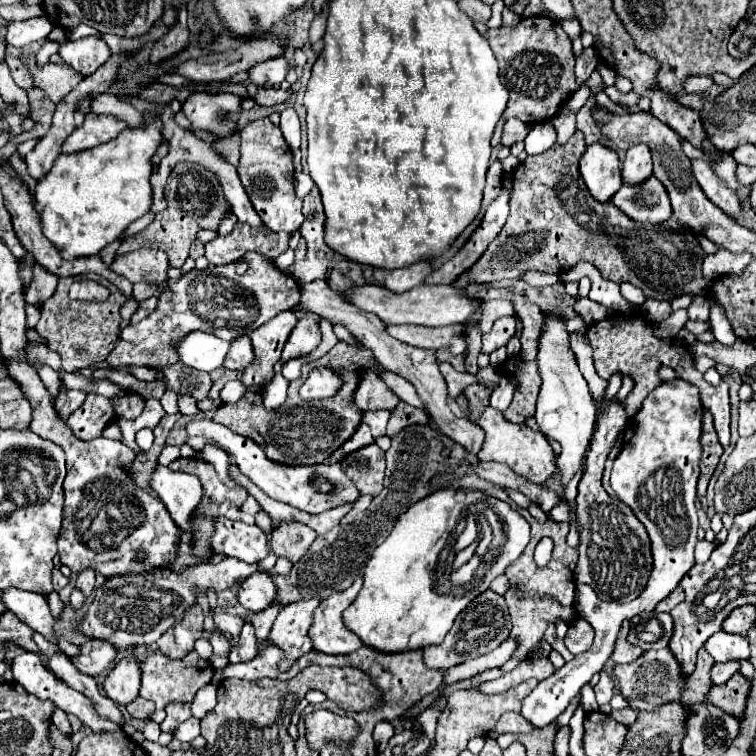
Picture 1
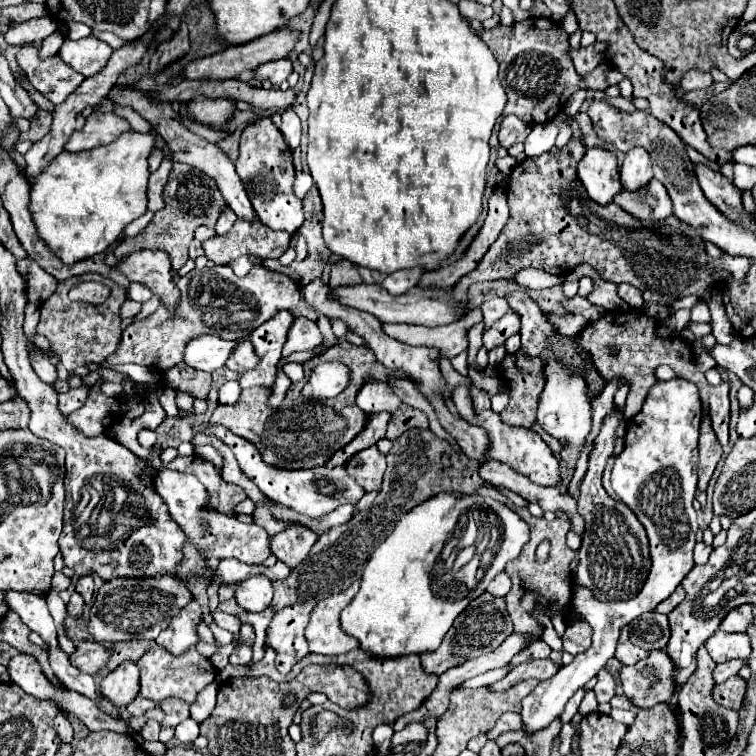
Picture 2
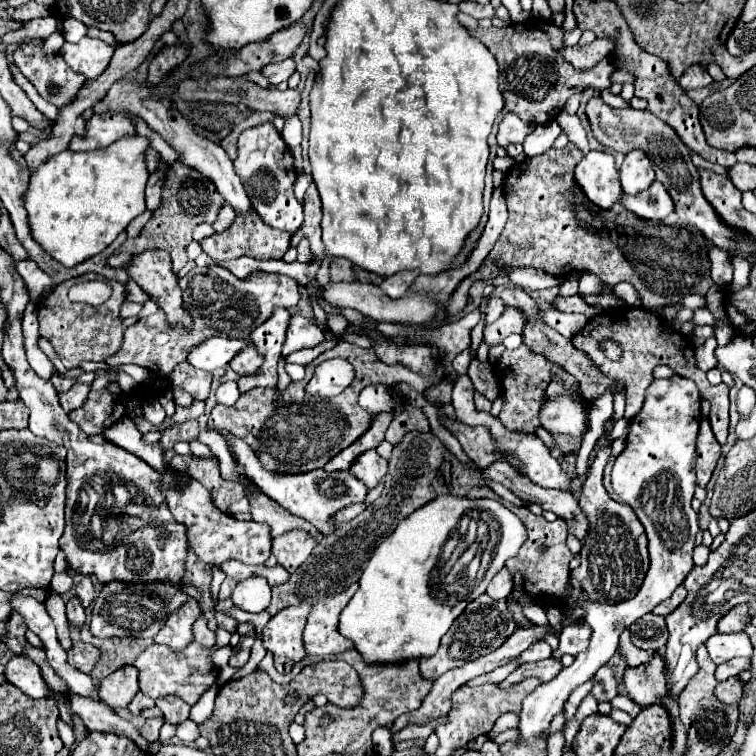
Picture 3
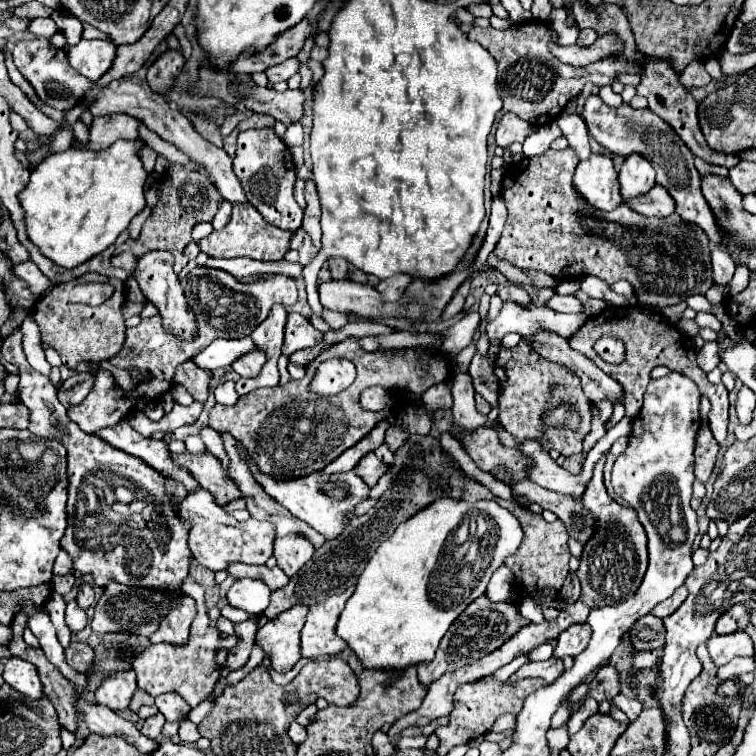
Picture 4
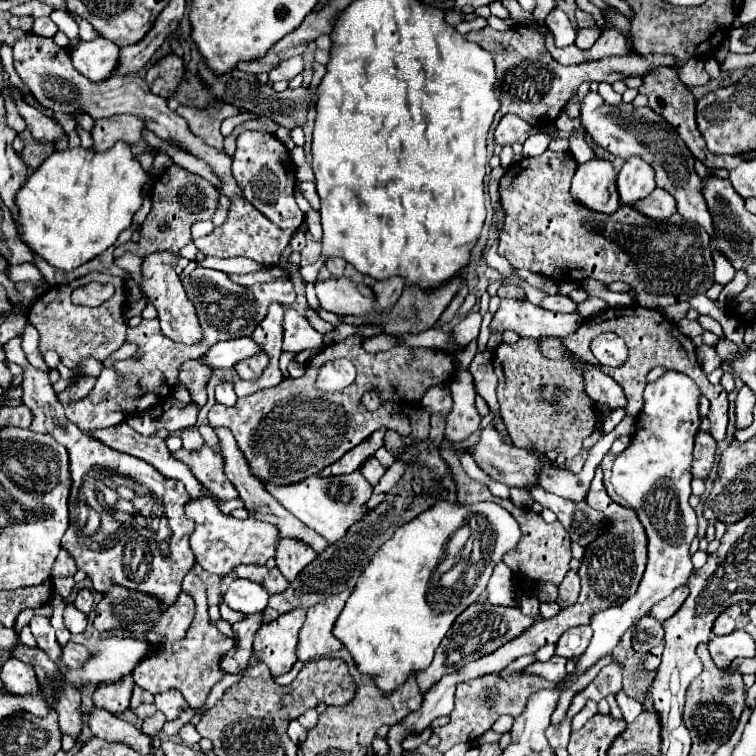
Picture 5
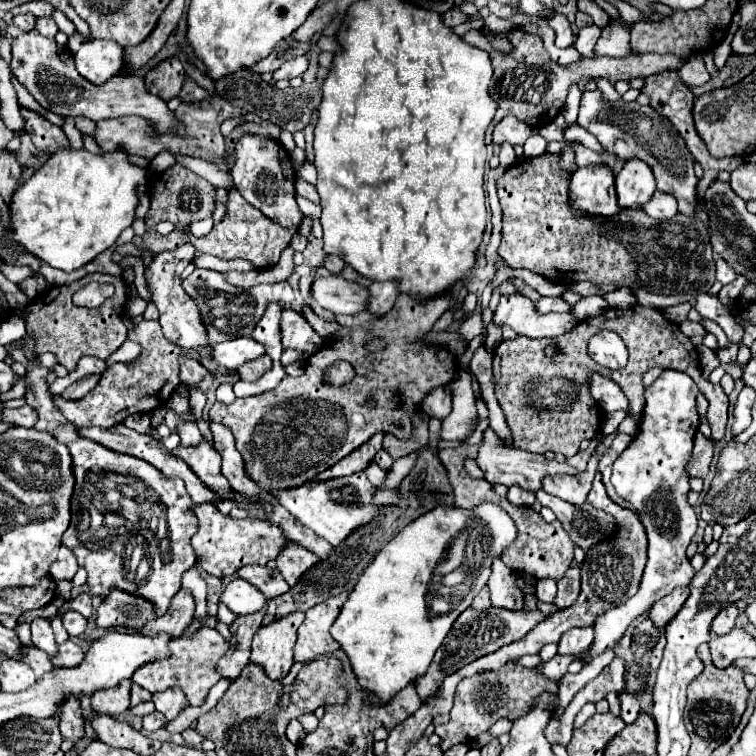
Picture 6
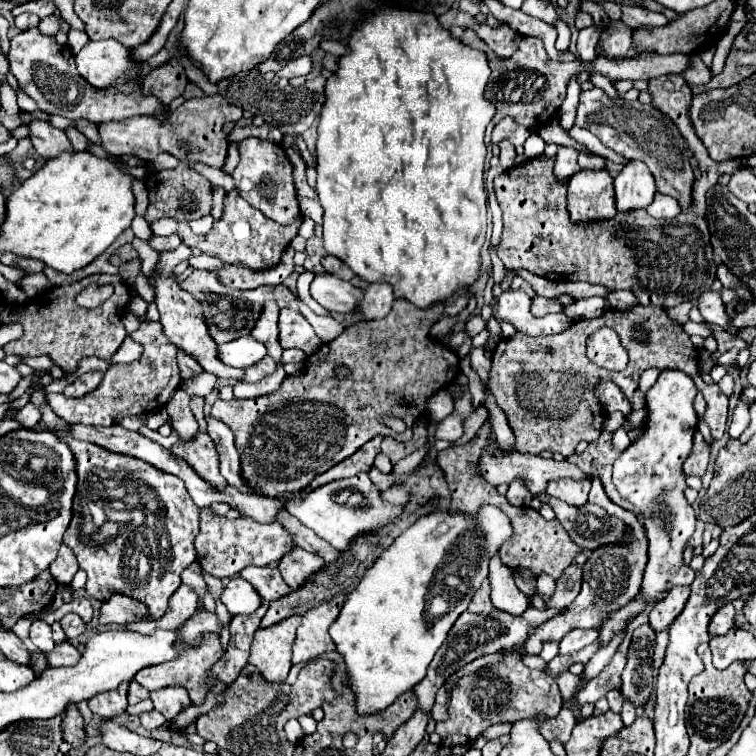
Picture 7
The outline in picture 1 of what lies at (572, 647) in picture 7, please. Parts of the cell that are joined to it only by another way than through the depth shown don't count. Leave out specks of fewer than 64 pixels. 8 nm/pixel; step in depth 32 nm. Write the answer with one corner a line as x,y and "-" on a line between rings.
576,620
568,628
564,644
572,654
580,654
580,652
588,650
592,644
592,626
588,626
588,622
584,622
584,620

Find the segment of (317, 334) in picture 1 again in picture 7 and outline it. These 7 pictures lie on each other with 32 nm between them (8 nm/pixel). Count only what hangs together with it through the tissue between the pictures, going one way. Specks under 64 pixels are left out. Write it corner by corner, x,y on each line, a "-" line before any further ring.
282,308
280,310
280,344
282,348
304,350
310,356
322,346
322,340
316,336
308,320
298,310

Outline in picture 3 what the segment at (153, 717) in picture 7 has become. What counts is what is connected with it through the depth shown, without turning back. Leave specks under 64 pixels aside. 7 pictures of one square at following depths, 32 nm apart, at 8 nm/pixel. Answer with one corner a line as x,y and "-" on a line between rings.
150,718
146,720
146,724
142,726
140,734
148,740
148,742
156,742
158,740
158,732
160,732
160,726
162,726
162,718

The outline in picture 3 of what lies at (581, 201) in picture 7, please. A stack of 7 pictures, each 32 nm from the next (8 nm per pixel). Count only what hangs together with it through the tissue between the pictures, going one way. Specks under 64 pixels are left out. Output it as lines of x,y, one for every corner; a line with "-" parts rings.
590,150
576,166
576,182
582,186
590,202
600,208
610,208
618,202
620,178
614,164
614,156
600,150

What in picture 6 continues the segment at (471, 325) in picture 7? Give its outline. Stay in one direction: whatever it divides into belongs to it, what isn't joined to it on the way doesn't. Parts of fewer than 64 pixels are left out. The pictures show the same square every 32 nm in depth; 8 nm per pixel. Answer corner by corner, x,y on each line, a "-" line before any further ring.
478,312
470,314
458,328
458,336
464,342
470,342
472,338
476,338
482,332
482,316

